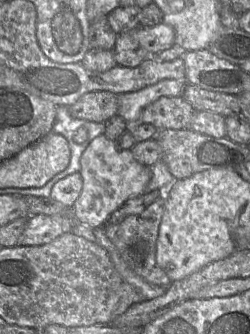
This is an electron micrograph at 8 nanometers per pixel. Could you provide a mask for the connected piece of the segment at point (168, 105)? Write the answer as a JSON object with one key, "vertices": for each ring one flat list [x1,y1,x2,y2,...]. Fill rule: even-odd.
{"vertices":[[182,96,160,97,144,108,138,122,152,124,158,130,188,129,195,112]]}

